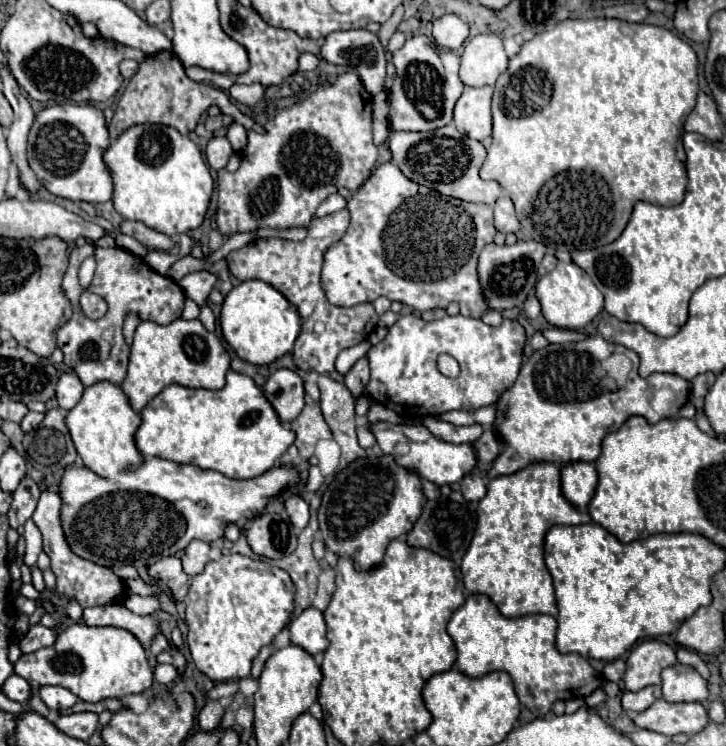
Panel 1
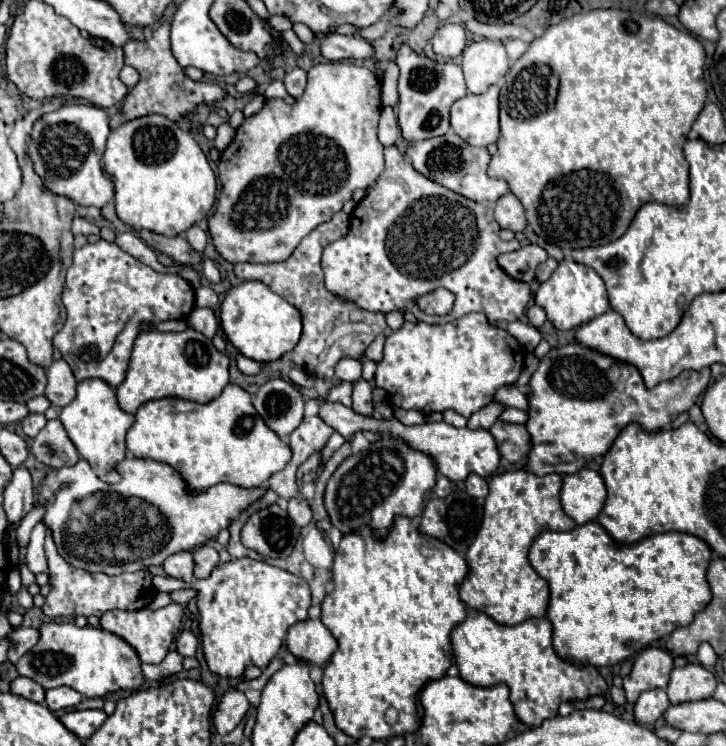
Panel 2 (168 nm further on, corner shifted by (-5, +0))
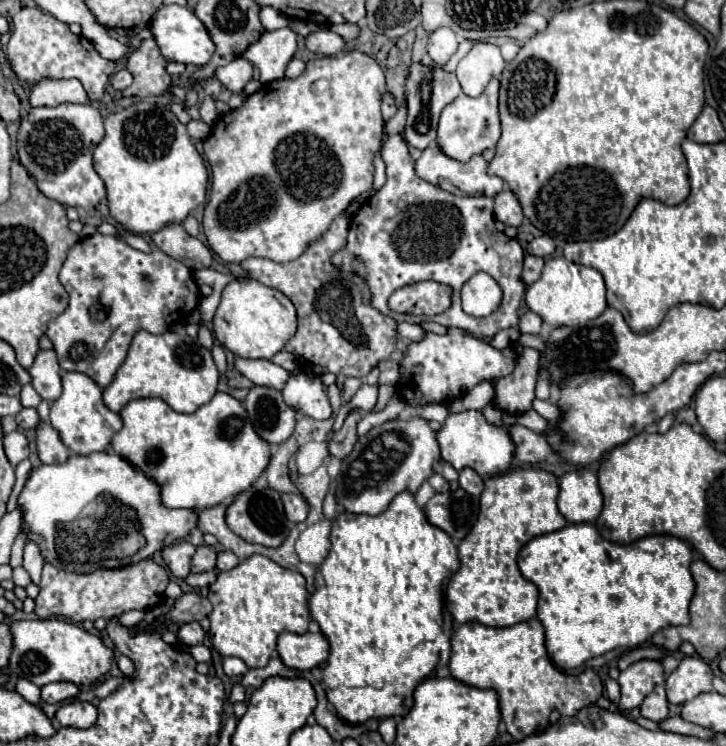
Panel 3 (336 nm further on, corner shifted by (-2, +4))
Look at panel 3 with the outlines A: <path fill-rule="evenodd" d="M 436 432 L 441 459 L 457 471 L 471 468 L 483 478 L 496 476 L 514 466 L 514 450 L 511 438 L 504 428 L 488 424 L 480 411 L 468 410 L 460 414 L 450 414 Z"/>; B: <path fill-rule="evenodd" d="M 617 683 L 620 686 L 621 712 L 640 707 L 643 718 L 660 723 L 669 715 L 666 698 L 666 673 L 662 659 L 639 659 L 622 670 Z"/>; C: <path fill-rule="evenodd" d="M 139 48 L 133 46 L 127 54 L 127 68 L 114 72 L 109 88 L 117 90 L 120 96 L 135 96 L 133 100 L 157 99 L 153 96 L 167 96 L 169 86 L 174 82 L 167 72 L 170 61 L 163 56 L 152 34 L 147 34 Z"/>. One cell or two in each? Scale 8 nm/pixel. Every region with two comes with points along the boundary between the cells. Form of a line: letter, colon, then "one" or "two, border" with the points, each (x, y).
A: one
B: two, border (663, 685), (658, 684), (642, 700), (640, 706)
C: two, border (125, 69), (132, 76), (132, 82), (119, 92)

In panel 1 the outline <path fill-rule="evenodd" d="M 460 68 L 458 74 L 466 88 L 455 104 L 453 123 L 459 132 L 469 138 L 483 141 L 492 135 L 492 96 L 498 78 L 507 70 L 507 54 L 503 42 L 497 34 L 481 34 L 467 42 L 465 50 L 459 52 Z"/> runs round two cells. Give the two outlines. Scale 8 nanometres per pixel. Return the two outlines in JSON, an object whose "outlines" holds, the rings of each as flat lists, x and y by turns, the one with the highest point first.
{"outlines":[[[481,34,459,52,458,74,466,87,494,86,507,70,507,54,497,34]],[[494,86,464,88,453,114,459,132,480,141,492,135,493,94]]]}

